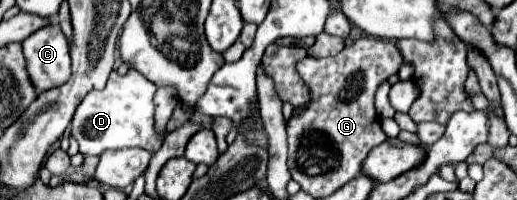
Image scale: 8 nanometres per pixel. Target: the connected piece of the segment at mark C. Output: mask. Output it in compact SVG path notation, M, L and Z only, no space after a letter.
M58 23L38 29L22 41L26 69L38 93L66 83L70 77L70 55L64 33Z

